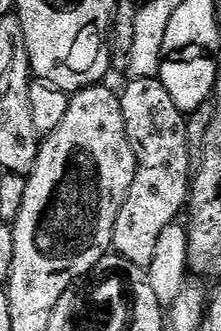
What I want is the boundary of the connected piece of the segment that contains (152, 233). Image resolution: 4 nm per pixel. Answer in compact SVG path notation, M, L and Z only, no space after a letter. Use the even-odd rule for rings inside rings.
M148 81L143 84L144 91L119 92L122 121L126 125L126 137L130 141L130 149L134 149L136 158L136 176L134 185L130 185L130 193L118 213L118 221L114 221L112 248L115 254L134 265L147 268L153 260L154 248L162 232L171 223L177 222L185 210L190 190L190 151L187 141L188 120L185 112L174 105L170 93L160 93L159 81Z

